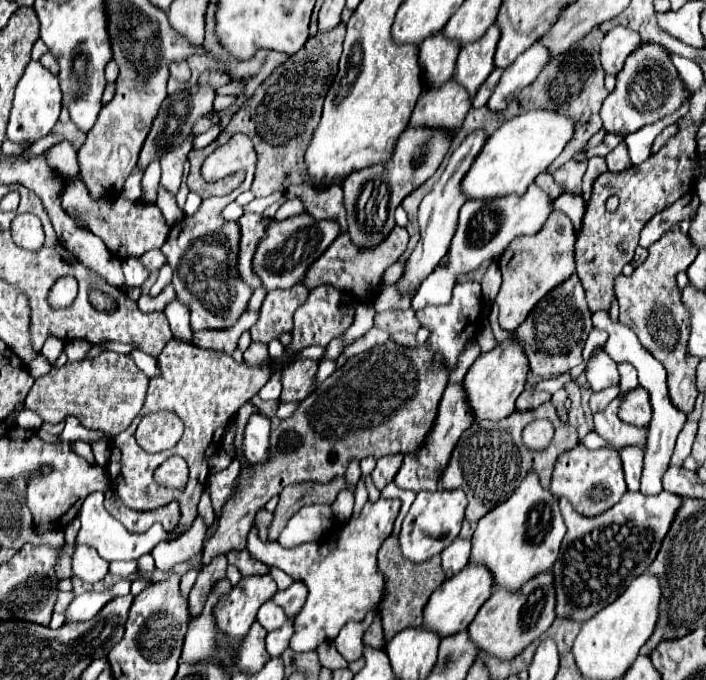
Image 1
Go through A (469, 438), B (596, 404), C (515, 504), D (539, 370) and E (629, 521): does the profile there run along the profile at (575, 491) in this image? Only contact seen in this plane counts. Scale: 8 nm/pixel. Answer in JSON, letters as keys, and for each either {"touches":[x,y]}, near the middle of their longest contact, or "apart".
{"A":{"touches":[556,461]},"B":"apart","C":{"touches":[553,494]},"D":"apart","E":{"touches":[586,515]}}

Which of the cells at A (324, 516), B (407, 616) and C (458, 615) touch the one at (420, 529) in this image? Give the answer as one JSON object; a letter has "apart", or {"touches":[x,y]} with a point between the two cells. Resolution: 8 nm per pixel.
{"A":"apart","B":{"touches":[411,560]},"C":"apart"}

